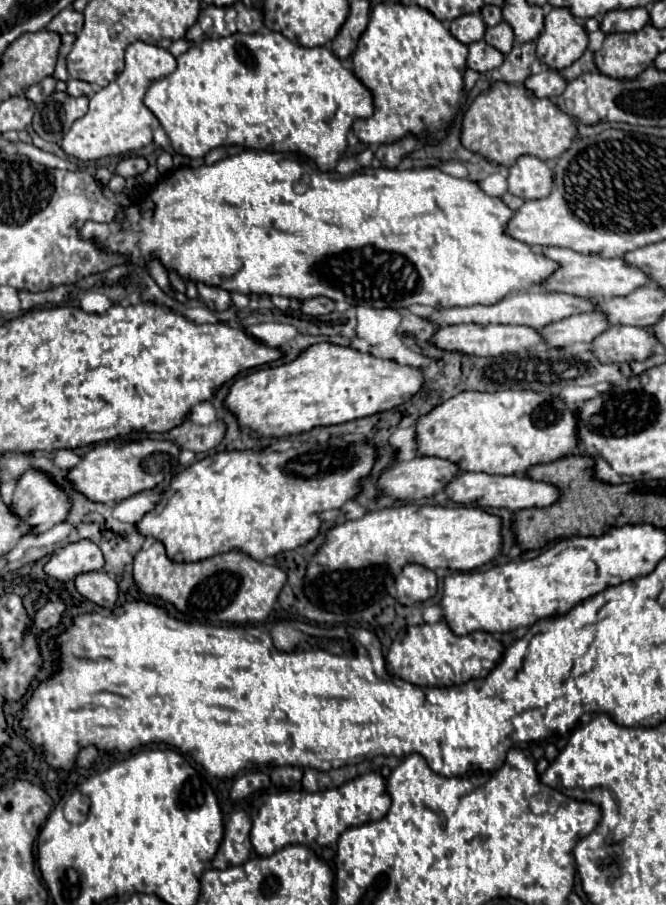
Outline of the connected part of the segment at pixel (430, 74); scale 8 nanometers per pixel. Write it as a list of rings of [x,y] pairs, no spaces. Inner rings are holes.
[[[376,5],[354,53],[354,73],[374,95],[374,115],[368,119],[358,119],[354,123],[352,131],[356,133],[356,137],[366,145],[390,145],[406,135],[416,137],[424,145],[442,143],[452,127],[456,113],[466,103],[466,57],[468,47],[452,37],[452,33],[430,11],[418,5]]]

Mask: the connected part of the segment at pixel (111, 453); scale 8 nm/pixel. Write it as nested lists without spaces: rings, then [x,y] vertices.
[[[138,439],[138,441],[110,441],[110,443],[102,443],[96,445],[94,449],[90,449],[84,459],[70,469],[70,481],[74,483],[74,487],[78,491],[82,491],[90,501],[96,503],[118,503],[120,499],[132,497],[140,491],[146,489],[156,489],[164,477],[160,475],[150,475],[142,469],[142,461],[152,455],[152,453],[174,453],[174,457],[178,457],[180,449],[178,445],[174,445],[174,441],[166,441],[166,439]]]

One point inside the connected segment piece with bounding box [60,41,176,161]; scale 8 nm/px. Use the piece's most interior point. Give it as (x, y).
(118, 121)

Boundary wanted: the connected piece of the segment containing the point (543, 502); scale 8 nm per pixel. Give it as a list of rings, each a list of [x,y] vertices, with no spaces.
[[[460,473],[454,477],[444,489],[452,501],[464,505],[480,505],[480,507],[506,507],[512,511],[526,507],[548,507],[558,501],[558,487],[546,485],[544,481],[534,481],[530,477],[518,475],[490,475],[490,473]]]

